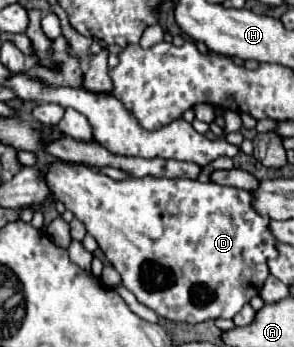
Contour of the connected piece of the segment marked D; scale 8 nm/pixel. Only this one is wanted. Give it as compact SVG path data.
M51 163L45 173L53 197L63 201L95 237L105 257L119 271L123 285L139 303L169 321L203 323L209 319L233 319L253 295L261 291L261 281L269 275L267 259L277 257L275 237L269 233L269 217L253 213L245 189L201 183L191 179L125 179L113 181L87 165Z

